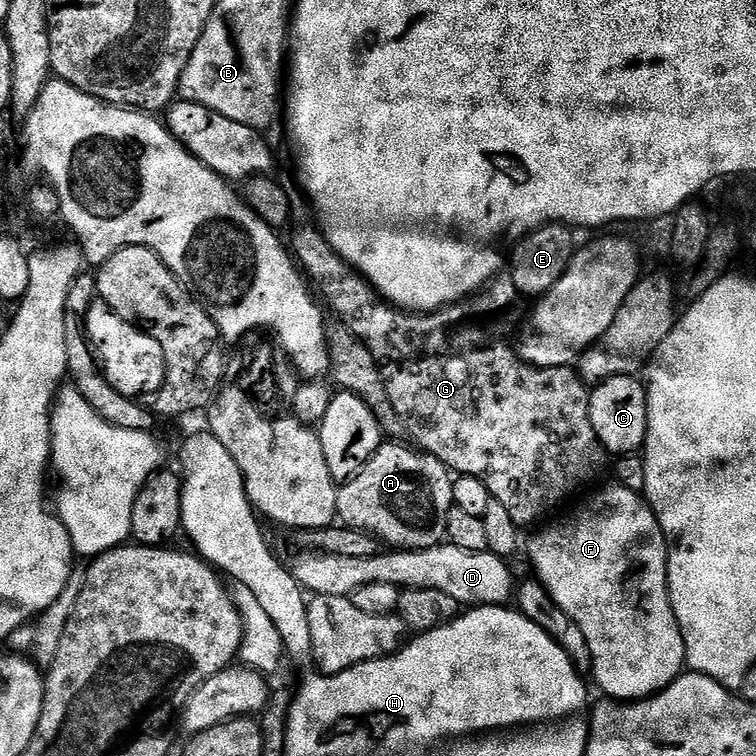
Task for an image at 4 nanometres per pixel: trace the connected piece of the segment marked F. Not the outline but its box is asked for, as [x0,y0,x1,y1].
[532,482,686,702]

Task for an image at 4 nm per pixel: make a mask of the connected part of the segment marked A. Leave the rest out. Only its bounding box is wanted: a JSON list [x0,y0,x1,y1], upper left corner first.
[336,442,454,550]

